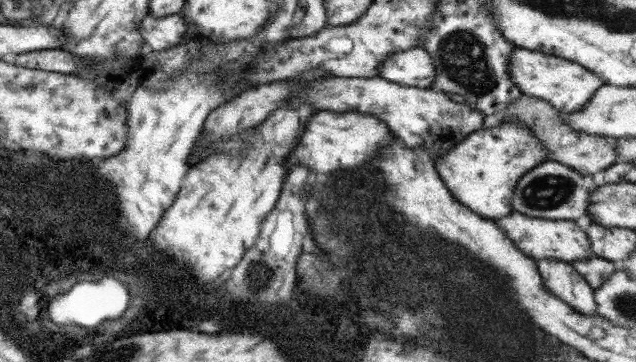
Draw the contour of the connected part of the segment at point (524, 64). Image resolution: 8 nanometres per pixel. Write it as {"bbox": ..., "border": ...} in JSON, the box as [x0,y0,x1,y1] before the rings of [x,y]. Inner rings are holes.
{"bbox":[507,47,604,114],"border":[[[514,47],[513,52],[510,53],[507,73],[510,82],[518,87],[521,93],[549,102],[550,106],[558,110],[560,114],[578,112],[592,96],[592,93],[604,85],[597,74],[586,70],[577,62],[554,58],[552,55],[540,54],[540,52],[522,50],[520,47]]]}

